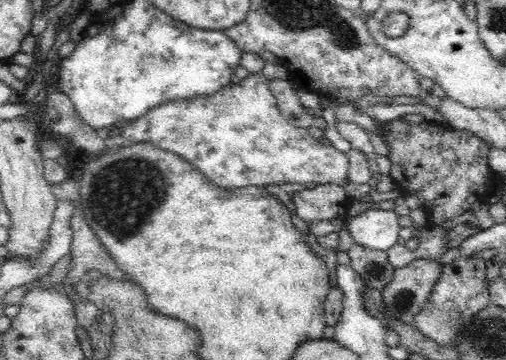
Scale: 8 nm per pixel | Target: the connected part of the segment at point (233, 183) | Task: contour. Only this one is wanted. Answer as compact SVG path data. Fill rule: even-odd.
M263 74L234 80L209 96L177 99L153 107L121 128L120 135L127 144L151 143L183 157L221 187L349 183L349 157L333 145L323 145L305 128L289 124L281 116L269 79Z

